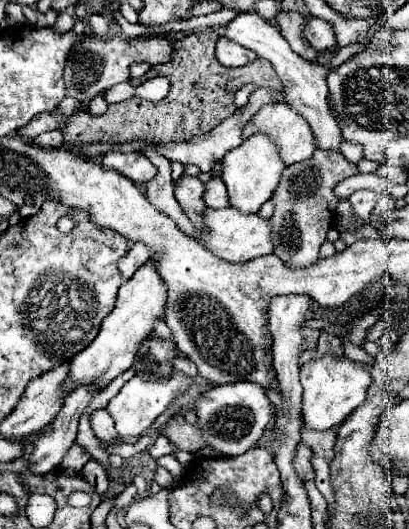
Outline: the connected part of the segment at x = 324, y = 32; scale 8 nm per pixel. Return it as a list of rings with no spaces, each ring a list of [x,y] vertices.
[[[315,17],[311,21],[307,21],[307,25],[303,29],[303,37],[317,51],[325,51],[325,49],[329,49],[335,43],[335,33],[333,33],[331,23],[315,19]]]

